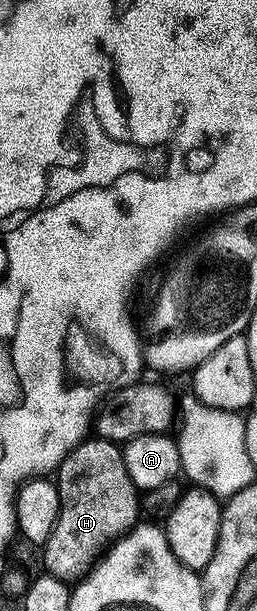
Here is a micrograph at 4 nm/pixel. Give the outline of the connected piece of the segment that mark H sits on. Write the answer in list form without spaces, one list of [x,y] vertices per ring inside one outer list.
[[[83,439],[74,445],[56,469],[60,514],[52,534],[41,549],[45,571],[74,582],[140,520],[140,490],[128,478],[122,448],[113,440]]]

